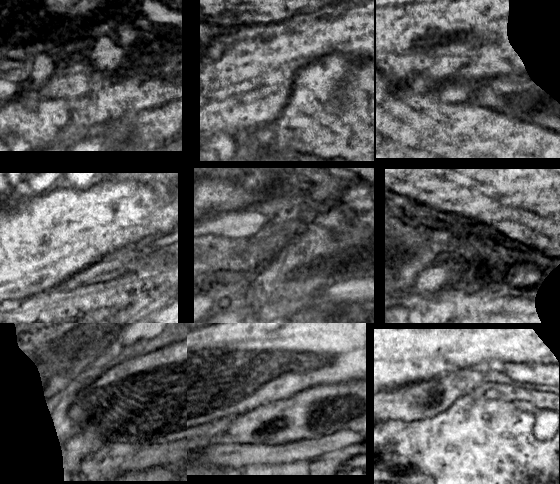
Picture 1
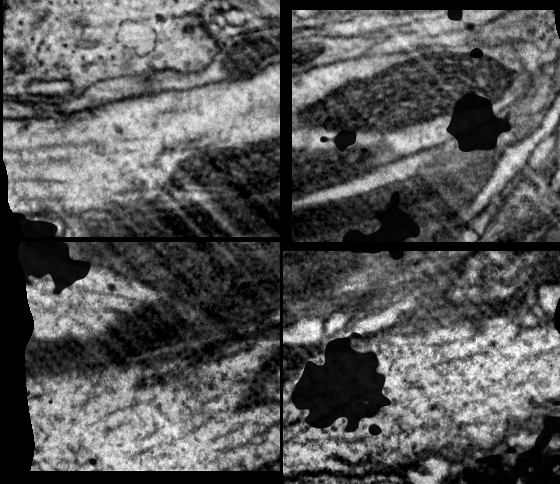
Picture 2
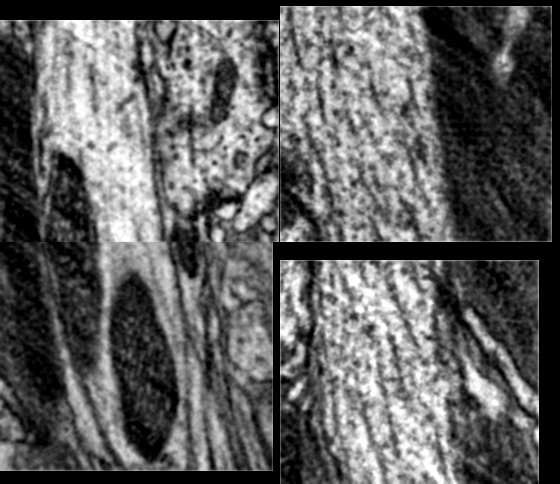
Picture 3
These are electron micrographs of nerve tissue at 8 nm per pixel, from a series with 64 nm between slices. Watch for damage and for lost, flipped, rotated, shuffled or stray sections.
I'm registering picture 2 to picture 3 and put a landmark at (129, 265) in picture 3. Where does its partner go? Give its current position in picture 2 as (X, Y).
(317, 113)

